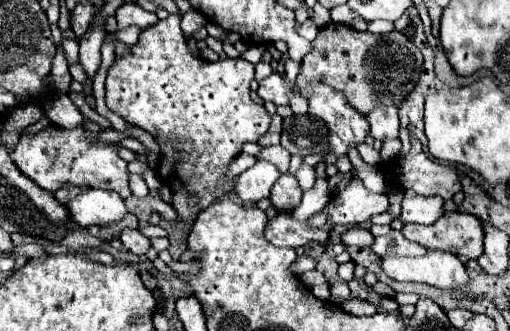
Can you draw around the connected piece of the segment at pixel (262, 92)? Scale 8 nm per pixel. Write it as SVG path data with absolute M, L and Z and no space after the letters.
M273 72L269 78L265 78L265 80L259 82L257 94L265 102L273 102L273 104L279 106L279 104L289 104L291 96L293 96L293 90L289 88L289 84L277 72Z

